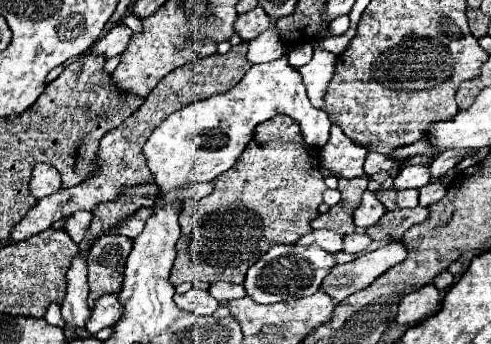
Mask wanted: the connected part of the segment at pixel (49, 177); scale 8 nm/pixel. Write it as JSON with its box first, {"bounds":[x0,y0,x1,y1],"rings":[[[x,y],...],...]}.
{"bounds":[28,164,60,200],"rings":[[[36,164],[32,170],[28,188],[36,200],[50,196],[52,192],[56,192],[60,188],[60,174],[56,174],[56,170],[48,164]]]}

